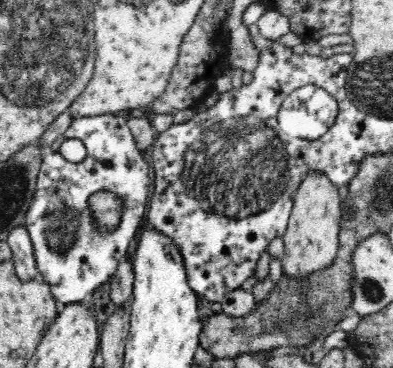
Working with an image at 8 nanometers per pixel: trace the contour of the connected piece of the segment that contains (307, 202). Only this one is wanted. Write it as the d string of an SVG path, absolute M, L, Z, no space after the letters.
M310 172L293 197L289 221L282 235L284 255L282 273L286 276L307 276L332 265L339 248L340 209L344 191L322 172Z

